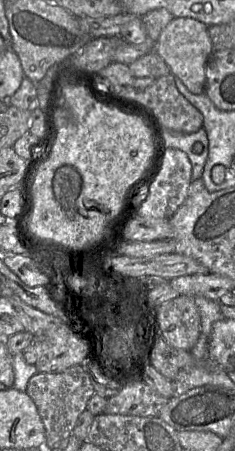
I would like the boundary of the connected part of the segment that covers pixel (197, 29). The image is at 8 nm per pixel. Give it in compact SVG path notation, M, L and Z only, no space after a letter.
M175 18L162 30L155 51L164 59L171 74L178 77L194 94L205 92L206 66L214 52L208 26L193 18Z

